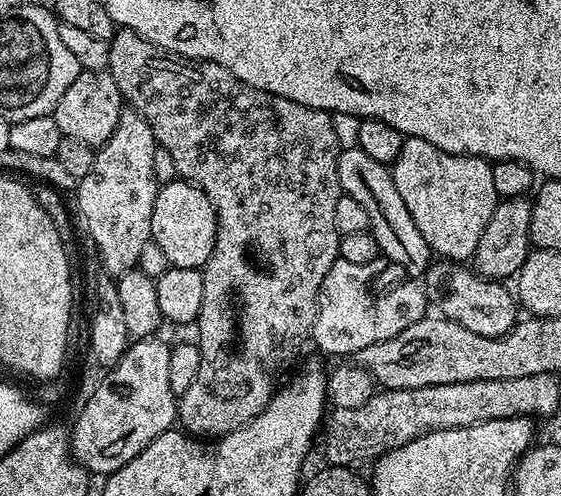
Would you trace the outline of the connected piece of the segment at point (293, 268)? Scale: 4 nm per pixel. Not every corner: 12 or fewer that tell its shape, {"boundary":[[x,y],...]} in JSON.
{"boundary":[[117,30],[216,210],[178,423],[262,413],[340,253],[332,115]]}

